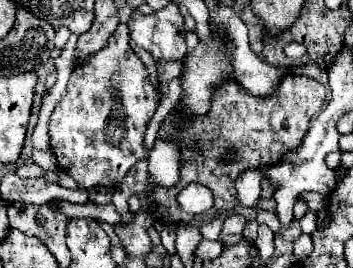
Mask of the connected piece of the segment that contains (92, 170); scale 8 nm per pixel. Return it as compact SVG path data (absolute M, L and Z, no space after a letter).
M119 25L115 33L109 37L107 45L95 53L95 57L87 57L83 65L77 65L69 77L67 93L61 103L53 109L49 119L49 137L51 149L57 157L57 167L69 173L79 187L95 189L107 187L117 189L127 171L141 159L147 157L147 149L143 145L147 123L159 107L159 91L151 85L149 71L141 63L141 59L129 47L129 29L127 25Z

